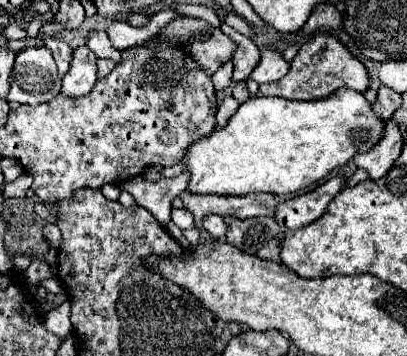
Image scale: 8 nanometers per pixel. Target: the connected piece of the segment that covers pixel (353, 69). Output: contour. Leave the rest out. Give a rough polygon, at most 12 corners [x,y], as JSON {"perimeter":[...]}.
{"perimeter":[[329,34],[309,38],[291,70],[257,97],[317,100],[369,88],[367,68]]}

